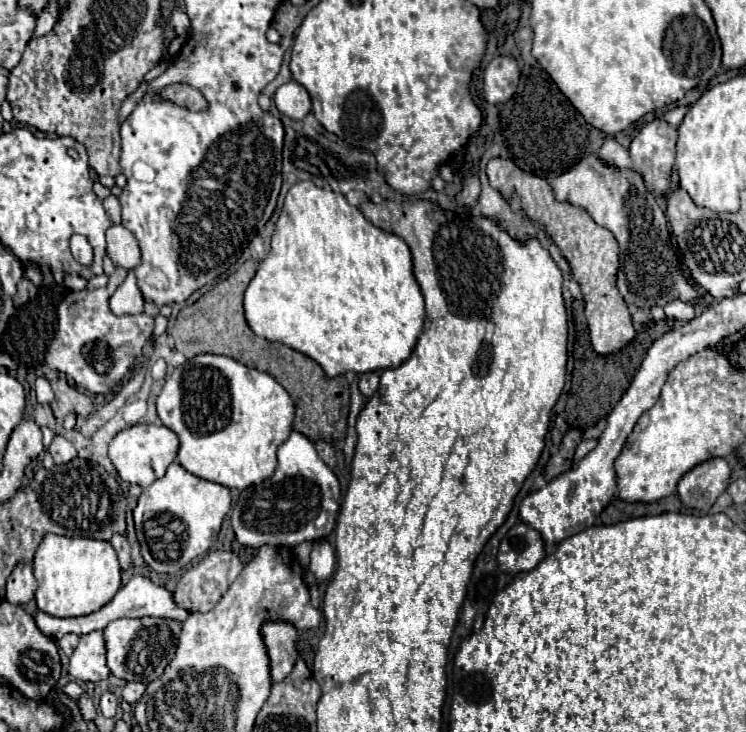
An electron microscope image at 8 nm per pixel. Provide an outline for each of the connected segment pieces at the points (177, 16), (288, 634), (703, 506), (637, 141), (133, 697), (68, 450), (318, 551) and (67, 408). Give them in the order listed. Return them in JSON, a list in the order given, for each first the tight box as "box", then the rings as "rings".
[{"box":[170,5,190,37],"rings":[[[180,5],[174,7],[170,21],[172,21],[172,25],[174,25],[174,29],[176,29],[176,33],[178,33],[180,37],[188,37],[188,33],[190,33],[190,19],[188,19],[188,15],[180,9]]]},{"box":[264,621,298,681],"rings":[[[280,621],[264,625],[264,641],[272,661],[272,681],[284,681],[298,659],[296,651],[296,629]]]},{"box":[678,459,730,511],"rings":[[[710,459],[688,471],[678,483],[680,501],[686,507],[708,511],[730,485],[730,465],[726,459]]]},{"box":[598,119,678,197],"rings":[[[654,119],[640,129],[640,133],[632,139],[630,149],[622,149],[622,145],[612,137],[604,139],[604,145],[600,147],[598,157],[608,165],[630,167],[630,169],[638,171],[644,177],[644,183],[652,191],[652,195],[660,197],[670,189],[670,173],[672,173],[672,167],[674,167],[676,139],[678,139],[676,129],[672,129],[670,125],[664,125],[664,121],[660,121],[660,119]]]},{"box":[122,683,146,705],"rings":[[[128,683],[128,685],[122,689],[122,699],[124,699],[126,703],[134,705],[134,703],[142,697],[144,689],[146,689],[144,683]]]},{"box":[48,437,76,463],"rings":[[[54,437],[54,441],[50,443],[48,451],[52,453],[56,463],[68,463],[68,461],[72,461],[76,457],[74,445],[70,441],[66,441],[64,437]]]},{"box":[310,541,334,583],"rings":[[[316,541],[310,553],[310,573],[316,577],[316,583],[326,583],[334,573],[334,549],[328,541]]]},{"box":[50,379,92,419],"rings":[[[56,379],[52,383],[52,389],[54,389],[54,401],[50,405],[56,419],[64,419],[68,413],[88,417],[88,413],[92,411],[90,397],[86,393],[78,393],[76,389],[72,389],[64,379]]]}]

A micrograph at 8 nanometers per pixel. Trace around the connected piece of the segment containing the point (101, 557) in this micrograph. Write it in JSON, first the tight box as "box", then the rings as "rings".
{"box":[34,533,122,617],"rings":[[[48,533],[36,555],[34,555],[34,577],[38,581],[36,591],[36,605],[40,611],[52,615],[52,617],[80,617],[94,613],[96,609],[102,609],[122,587],[122,569],[118,563],[118,555],[110,541],[100,539],[88,539],[88,537],[62,537]]]}

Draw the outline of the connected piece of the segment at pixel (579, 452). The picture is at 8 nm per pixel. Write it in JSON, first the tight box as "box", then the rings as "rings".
{"box":[574,437,598,463],"rings":[[[598,437],[596,439],[586,439],[586,441],[582,441],[580,445],[578,445],[578,449],[576,449],[576,457],[574,457],[574,463],[578,463],[584,455],[588,455],[594,447],[598,445]]]}

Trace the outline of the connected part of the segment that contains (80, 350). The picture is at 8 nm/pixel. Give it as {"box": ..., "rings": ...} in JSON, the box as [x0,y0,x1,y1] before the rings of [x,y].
{"box":[46,267,154,393],"rings":[[[118,267],[116,273],[110,275],[106,287],[70,291],[58,305],[58,331],[48,347],[46,365],[52,371],[64,373],[76,387],[82,387],[88,393],[110,391],[126,375],[154,331],[154,317],[148,313],[114,315],[110,311],[108,301],[124,279],[126,269]]]}

